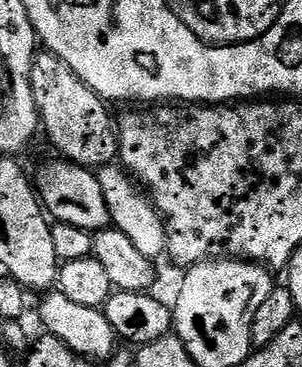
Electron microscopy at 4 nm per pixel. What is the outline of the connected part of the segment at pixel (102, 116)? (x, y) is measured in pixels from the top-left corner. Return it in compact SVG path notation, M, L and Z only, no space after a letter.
M39 51L31 62L31 90L35 106L39 109L39 120L42 132L47 132L51 145L56 149L60 158L71 161L73 164L81 165L92 171L100 170L104 165L112 164L119 156L119 134L116 122L111 121L111 113L103 98L98 97L90 87L57 55L46 51Z

